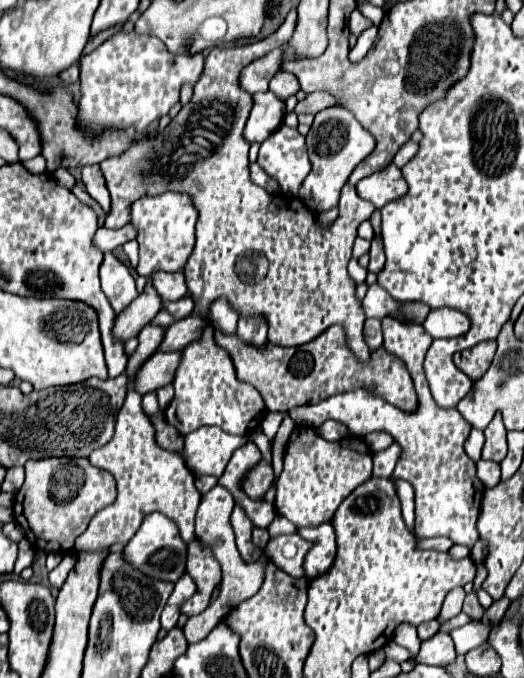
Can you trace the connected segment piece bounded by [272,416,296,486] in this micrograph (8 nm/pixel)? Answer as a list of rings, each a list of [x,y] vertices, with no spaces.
[[[286,416],[276,433],[276,436],[273,440],[272,444],[272,467],[275,474],[275,480],[273,485],[276,486],[276,482],[280,473],[283,470],[283,457],[284,457],[284,449],[285,445],[288,441],[290,434],[292,433],[294,426],[296,426],[295,422],[289,417]]]

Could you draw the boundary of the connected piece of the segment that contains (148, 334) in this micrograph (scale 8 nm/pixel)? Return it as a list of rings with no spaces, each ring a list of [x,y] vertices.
[[[144,326],[142,328],[142,332],[138,334],[138,348],[136,348],[136,352],[128,358],[128,368],[126,368],[126,372],[128,372],[128,378],[132,380],[134,376],[134,372],[140,368],[140,362],[144,362],[144,358],[148,358],[148,356],[152,356],[154,352],[156,352],[156,348],[160,346],[160,342],[162,342],[162,336],[164,336],[164,328],[158,328],[158,326]]]

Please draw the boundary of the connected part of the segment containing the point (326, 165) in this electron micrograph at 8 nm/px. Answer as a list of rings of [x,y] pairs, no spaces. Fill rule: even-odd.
[[[332,106],[328,110],[322,110],[316,114],[314,124],[306,136],[306,146],[308,146],[308,156],[312,162],[312,170],[302,182],[302,188],[298,196],[302,202],[316,214],[326,212],[338,204],[340,190],[346,184],[350,172],[374,150],[374,138],[368,134],[360,122],[354,118],[352,112]]]

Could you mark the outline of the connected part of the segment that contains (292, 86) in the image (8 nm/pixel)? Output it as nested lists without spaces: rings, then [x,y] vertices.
[[[278,70],[278,74],[272,78],[270,82],[270,90],[280,98],[280,100],[286,100],[288,96],[296,94],[300,90],[298,86],[298,80],[294,74],[290,72],[284,72],[284,70]]]

